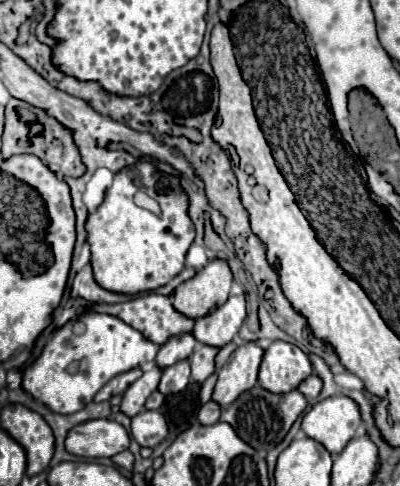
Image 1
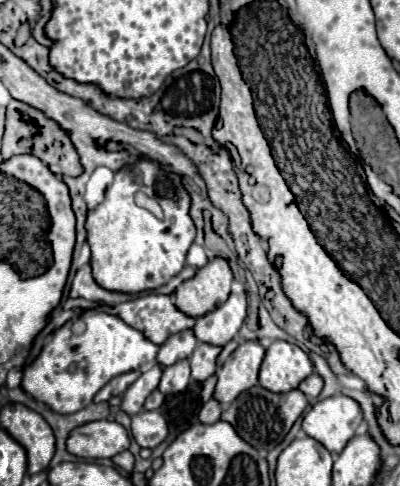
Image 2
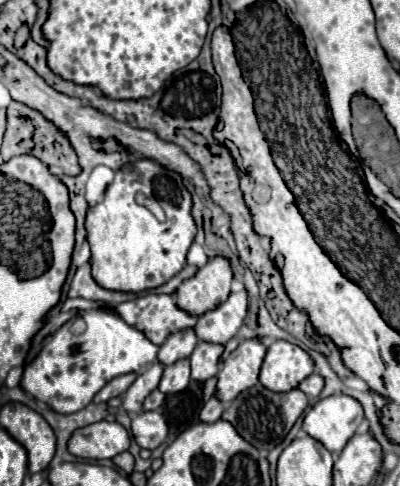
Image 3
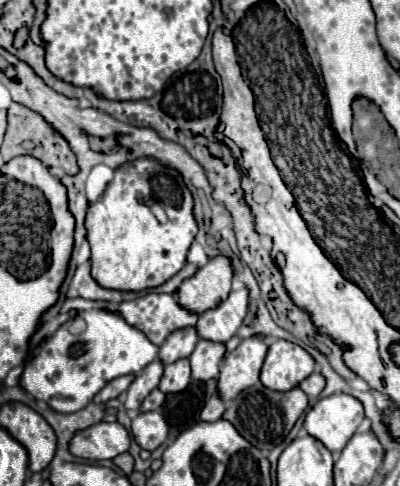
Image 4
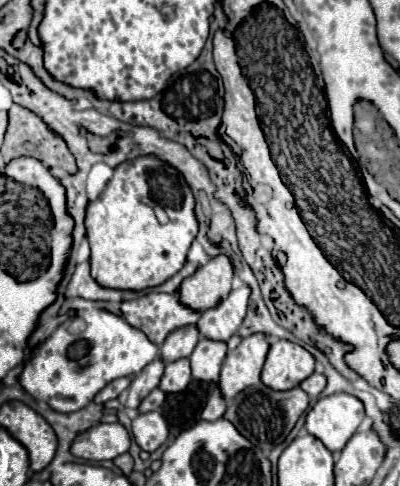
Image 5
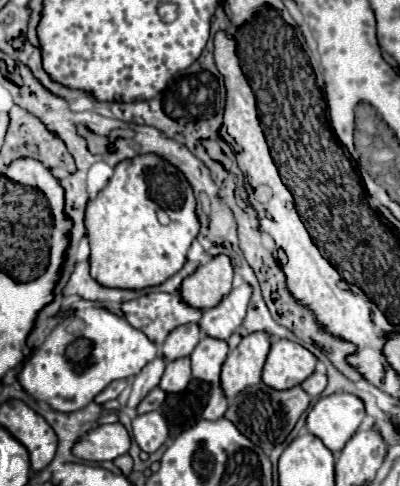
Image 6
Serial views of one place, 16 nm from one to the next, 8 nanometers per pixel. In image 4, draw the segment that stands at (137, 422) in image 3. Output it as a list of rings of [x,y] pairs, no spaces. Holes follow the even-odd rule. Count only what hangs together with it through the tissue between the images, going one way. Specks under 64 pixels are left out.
[[[142,412],[132,420],[132,434],[142,450],[154,452],[168,438],[168,424],[160,412]]]

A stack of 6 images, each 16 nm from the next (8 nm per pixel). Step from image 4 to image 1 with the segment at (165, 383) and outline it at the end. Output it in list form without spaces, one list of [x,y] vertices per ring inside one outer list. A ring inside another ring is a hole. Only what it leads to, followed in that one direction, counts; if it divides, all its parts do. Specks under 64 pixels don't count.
[[[180,360],[180,362],[164,368],[158,390],[162,394],[178,394],[188,386],[188,382],[190,382],[190,364],[188,364],[188,360]]]

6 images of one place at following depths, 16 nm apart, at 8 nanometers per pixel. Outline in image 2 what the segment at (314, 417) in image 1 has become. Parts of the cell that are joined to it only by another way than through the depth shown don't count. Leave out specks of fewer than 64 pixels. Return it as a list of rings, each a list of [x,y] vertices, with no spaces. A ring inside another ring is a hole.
[[[334,394],[316,402],[304,416],[302,430],[326,446],[332,454],[344,450],[362,422],[360,404],[344,394]]]

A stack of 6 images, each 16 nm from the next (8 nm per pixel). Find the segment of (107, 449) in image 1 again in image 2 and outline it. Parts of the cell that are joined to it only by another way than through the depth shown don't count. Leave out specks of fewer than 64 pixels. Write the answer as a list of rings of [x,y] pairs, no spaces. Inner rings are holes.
[[[98,420],[72,430],[66,446],[68,452],[78,458],[114,458],[116,454],[128,450],[130,436],[118,422]]]

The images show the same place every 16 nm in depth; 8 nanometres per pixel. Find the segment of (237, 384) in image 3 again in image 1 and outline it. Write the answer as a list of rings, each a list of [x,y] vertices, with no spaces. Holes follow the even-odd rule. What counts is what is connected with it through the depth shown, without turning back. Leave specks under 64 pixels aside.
[[[246,342],[238,346],[232,358],[228,358],[228,362],[218,372],[218,382],[212,398],[220,406],[224,406],[236,400],[240,392],[256,386],[262,356],[264,356],[264,348],[260,348],[256,342]]]

